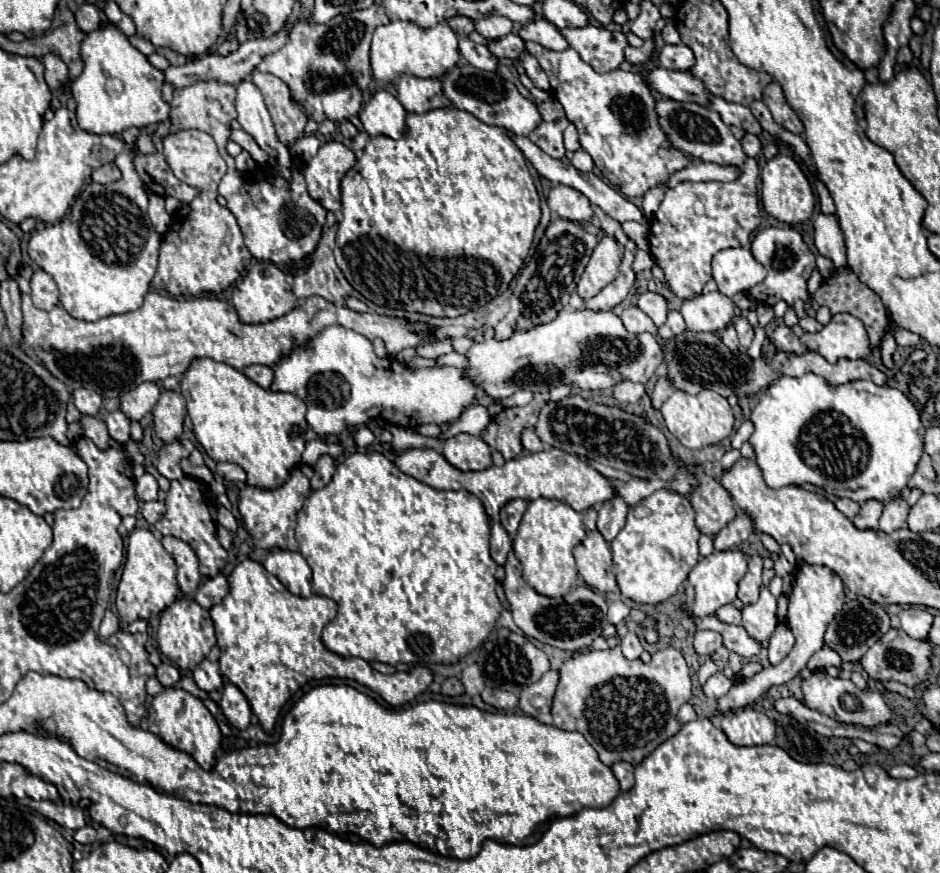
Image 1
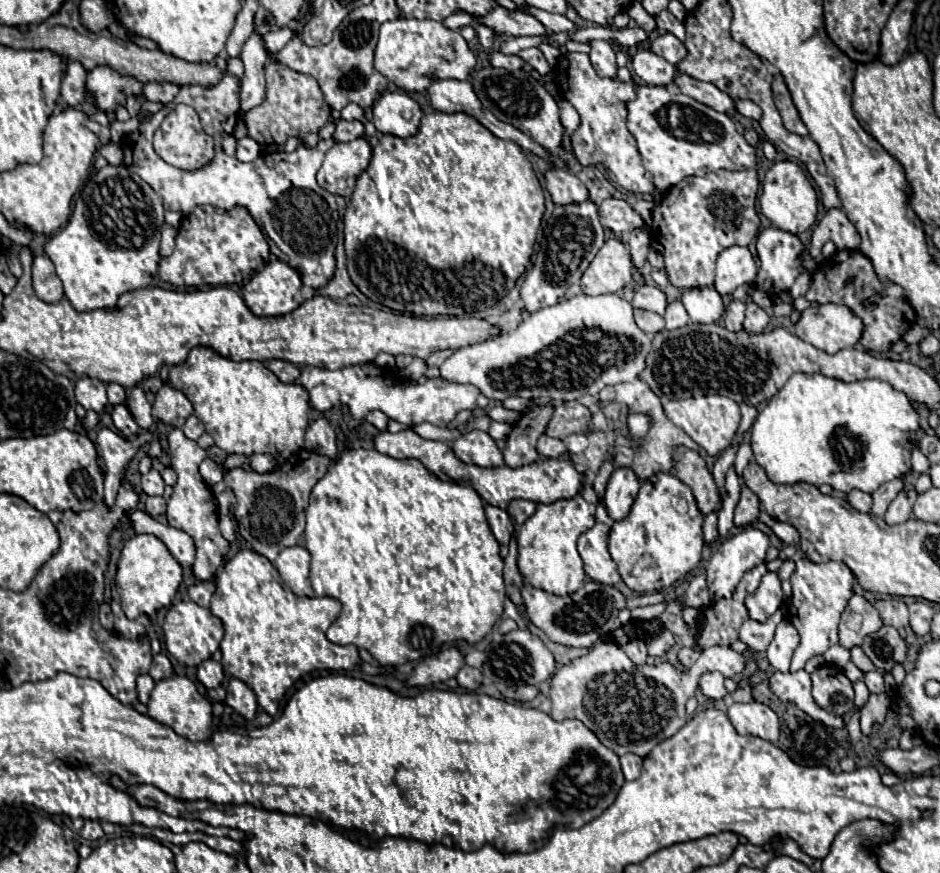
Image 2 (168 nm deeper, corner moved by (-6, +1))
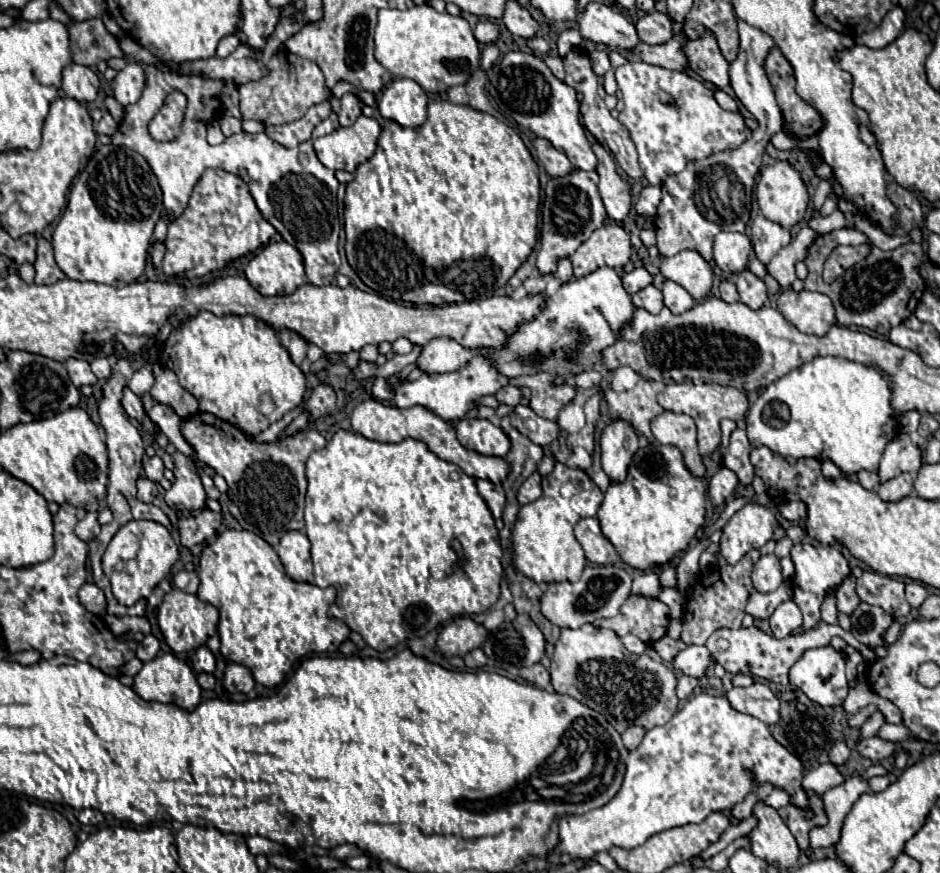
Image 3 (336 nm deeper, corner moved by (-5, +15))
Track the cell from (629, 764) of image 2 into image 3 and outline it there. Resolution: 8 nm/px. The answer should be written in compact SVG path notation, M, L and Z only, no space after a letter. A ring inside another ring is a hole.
M629 726L623 732L623 744L627 746L627 750L635 750L641 744L643 734L645 734L645 728L641 728L641 726Z

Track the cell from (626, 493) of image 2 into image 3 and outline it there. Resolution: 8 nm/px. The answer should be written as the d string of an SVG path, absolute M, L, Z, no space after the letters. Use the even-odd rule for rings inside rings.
M613 418L601 432L601 462L603 470L613 482L621 482L627 476L627 466L637 452L637 432L627 420Z

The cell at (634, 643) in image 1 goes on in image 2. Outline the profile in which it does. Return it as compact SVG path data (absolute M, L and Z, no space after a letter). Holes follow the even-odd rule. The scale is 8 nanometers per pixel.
M636 638L636 640L630 640L624 648L624 652L628 654L628 658L634 662L634 664L644 664L648 660L648 654L646 654L646 644L642 638Z

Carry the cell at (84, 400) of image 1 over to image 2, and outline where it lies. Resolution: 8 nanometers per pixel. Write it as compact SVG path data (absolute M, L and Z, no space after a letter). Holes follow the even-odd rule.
M82 378L76 382L76 400L86 410L102 412L108 398L106 398L106 384L96 378Z

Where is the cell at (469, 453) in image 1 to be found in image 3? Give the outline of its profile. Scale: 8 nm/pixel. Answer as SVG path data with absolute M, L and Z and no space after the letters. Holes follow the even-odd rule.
M463 418L457 424L457 438L465 448L485 456L505 456L511 448L507 434L481 418Z

